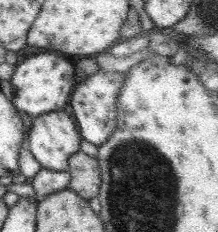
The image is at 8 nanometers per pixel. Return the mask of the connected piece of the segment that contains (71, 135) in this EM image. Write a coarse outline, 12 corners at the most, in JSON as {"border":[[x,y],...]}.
{"border":[[68,110],[32,118],[26,147],[64,172],[82,139]]}

